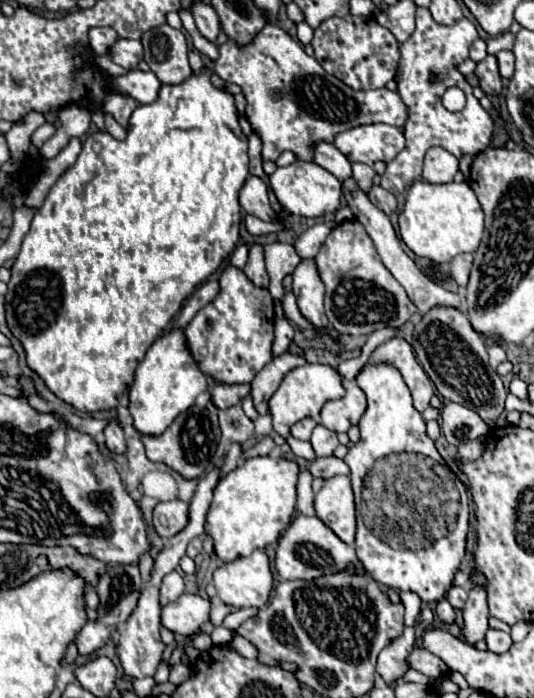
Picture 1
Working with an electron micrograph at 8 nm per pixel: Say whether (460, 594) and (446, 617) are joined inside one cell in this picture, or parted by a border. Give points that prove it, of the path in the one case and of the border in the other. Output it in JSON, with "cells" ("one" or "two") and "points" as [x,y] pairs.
{"cells":"two","points":[[446,598],[447,601],[449,601],[449,603],[451,603],[451,605],[456,610]]}

